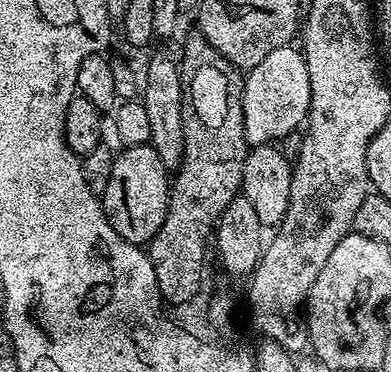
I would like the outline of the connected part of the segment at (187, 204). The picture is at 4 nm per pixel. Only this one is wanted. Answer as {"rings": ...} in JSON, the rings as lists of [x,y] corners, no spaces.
{"rings":[[[192,32],[185,40],[184,59],[181,57],[178,65],[180,81],[186,87],[182,112],[185,130],[184,158],[170,182],[166,220],[162,220],[162,228],[158,228],[158,232],[146,246],[150,264],[154,264],[154,280],[158,284],[158,292],[169,307],[184,306],[199,296],[200,285],[204,282],[204,257],[210,254],[210,235],[226,204],[230,204],[230,200],[241,193],[242,168],[250,149],[244,135],[242,112],[245,75],[229,64],[198,32]]]}

